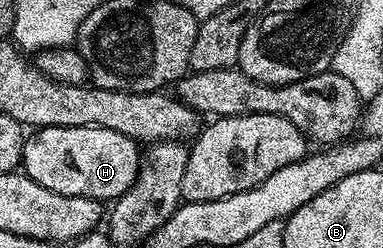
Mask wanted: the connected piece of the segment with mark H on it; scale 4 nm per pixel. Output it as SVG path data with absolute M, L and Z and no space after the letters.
M43 126L34 134L37 135L30 137L23 148L20 169L28 178L35 180L35 184L51 188L51 192L59 192L63 196L116 200L125 195L131 184L135 184L143 150L134 138L123 136L123 132L94 126Z

